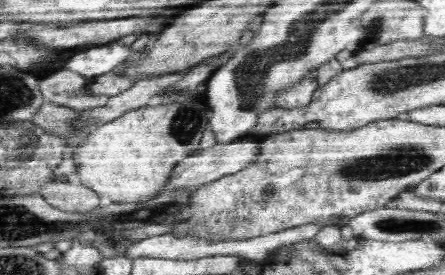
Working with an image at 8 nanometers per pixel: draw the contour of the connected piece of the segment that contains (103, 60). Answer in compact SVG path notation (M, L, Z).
M106 43L100 47L92 47L92 49L78 49L74 53L74 57L70 57L64 67L73 72L80 73L81 76L93 78L119 66L128 55L130 49L124 49L124 45L118 43Z

